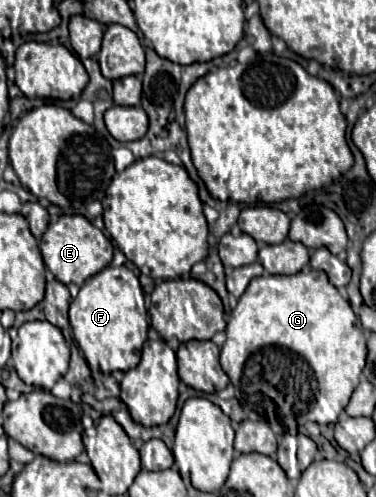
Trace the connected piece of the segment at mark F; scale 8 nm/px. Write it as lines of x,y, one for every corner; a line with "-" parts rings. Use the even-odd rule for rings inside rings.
107,266
91,276
71,302
69,320
73,336
89,366
99,366
101,372
127,372
139,364
141,346
147,340
149,318
139,278
127,266

